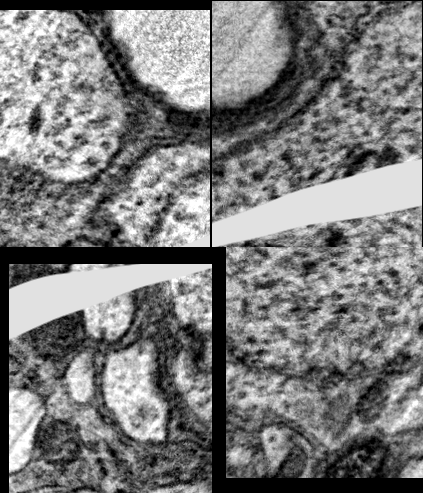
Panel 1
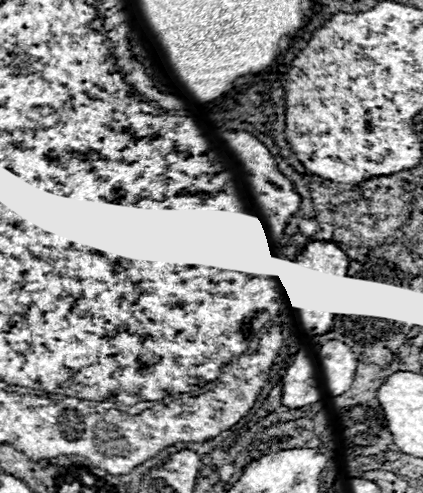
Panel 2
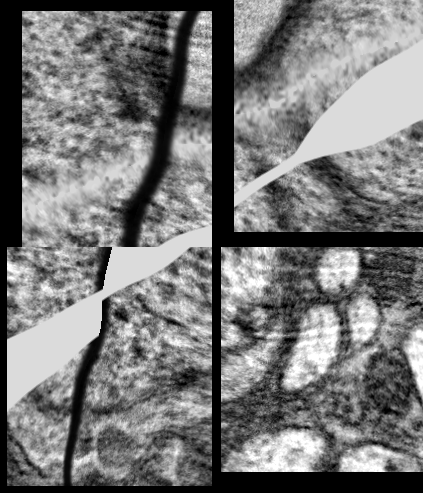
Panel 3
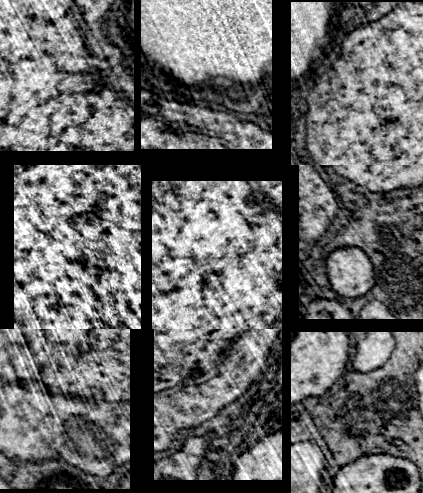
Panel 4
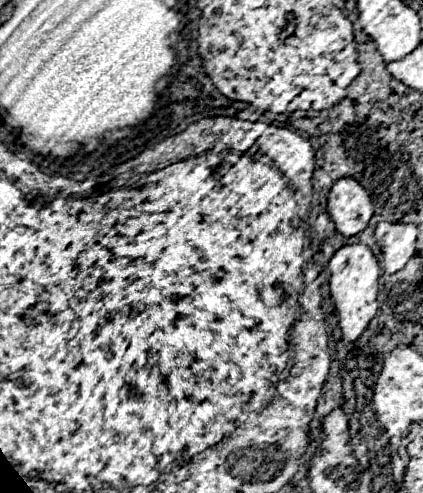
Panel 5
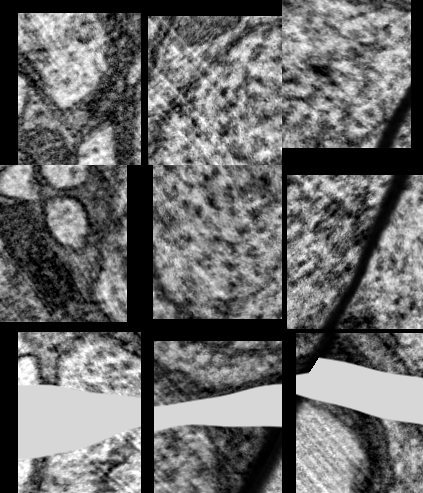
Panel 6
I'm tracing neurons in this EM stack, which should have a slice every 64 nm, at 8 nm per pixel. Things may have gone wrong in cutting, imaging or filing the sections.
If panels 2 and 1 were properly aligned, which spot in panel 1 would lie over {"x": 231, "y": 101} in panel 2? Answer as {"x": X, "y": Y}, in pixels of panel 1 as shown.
{"x": 171, "y": 116}

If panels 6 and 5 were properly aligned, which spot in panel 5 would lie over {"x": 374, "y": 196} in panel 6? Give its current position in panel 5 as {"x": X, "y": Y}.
{"x": 94, "y": 298}

